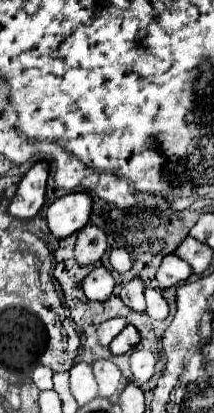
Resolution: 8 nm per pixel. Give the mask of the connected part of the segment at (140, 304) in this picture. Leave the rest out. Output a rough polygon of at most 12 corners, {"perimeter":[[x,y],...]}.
{"perimeter":[[132,278],[120,292],[126,306],[146,310],[142,278]]}

